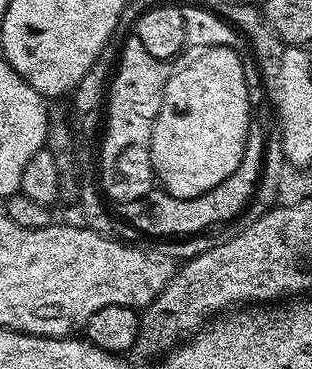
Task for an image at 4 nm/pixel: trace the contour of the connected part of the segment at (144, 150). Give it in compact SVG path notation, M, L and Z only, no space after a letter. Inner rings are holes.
M129 33L128 43L124 46L124 54L119 55L118 65L114 70L114 77L106 91L106 117L104 122L104 143L100 146L100 170L98 166L98 186L105 199L113 198L116 204L138 200L146 196L153 189L154 175L152 173L152 157L150 156L150 140L152 139L152 125L156 113L160 111L164 85L168 82L170 66L167 61L155 61L153 56L143 50L138 36Z

